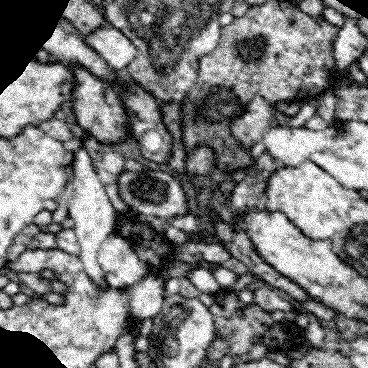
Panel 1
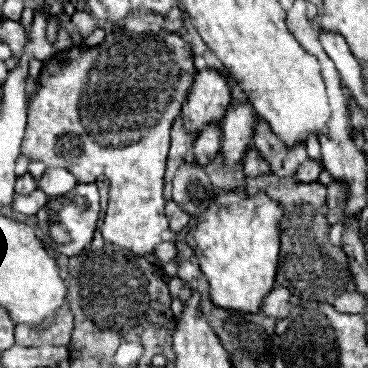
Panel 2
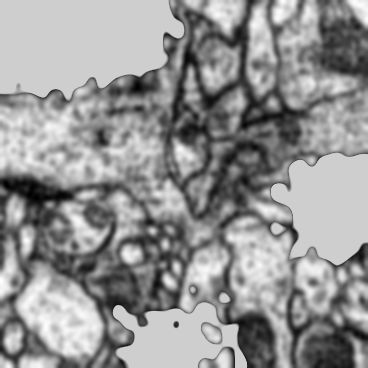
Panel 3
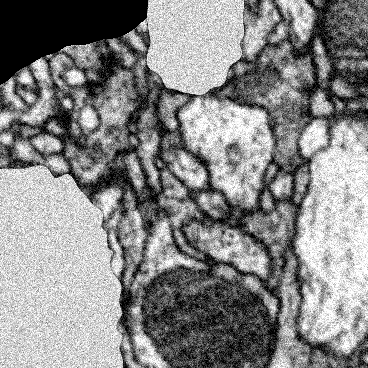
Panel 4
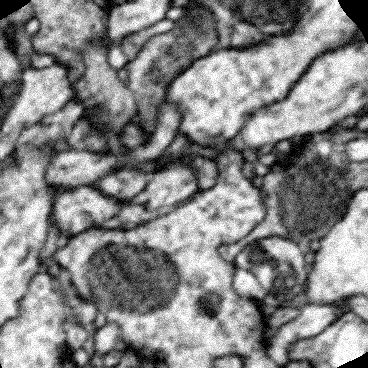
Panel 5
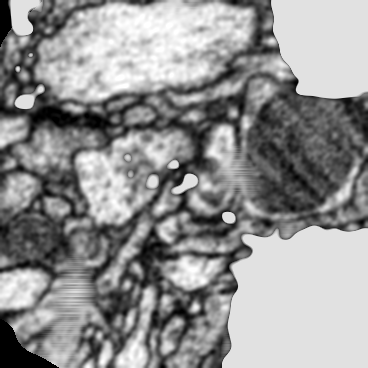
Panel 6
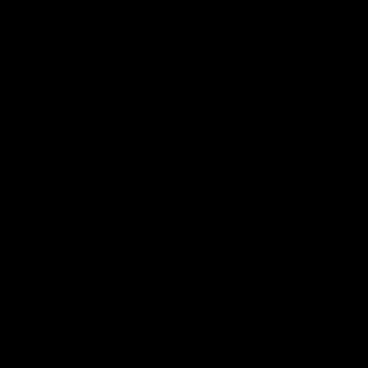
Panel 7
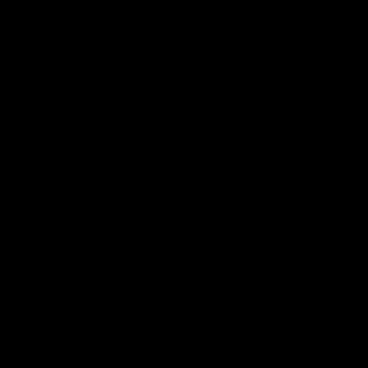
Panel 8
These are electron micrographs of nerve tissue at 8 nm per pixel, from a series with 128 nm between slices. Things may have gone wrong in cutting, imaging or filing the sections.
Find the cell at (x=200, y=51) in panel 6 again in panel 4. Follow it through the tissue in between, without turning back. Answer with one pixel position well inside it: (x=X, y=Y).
(x=342, y=236)

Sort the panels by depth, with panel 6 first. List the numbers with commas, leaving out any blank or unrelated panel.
6, 4, 2, 5, 3, 1

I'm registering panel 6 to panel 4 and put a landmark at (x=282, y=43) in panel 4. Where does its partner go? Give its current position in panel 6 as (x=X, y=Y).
(x=5, y=157)

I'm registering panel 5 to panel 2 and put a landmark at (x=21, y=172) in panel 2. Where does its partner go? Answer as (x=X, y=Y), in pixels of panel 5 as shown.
(x=252, y=333)

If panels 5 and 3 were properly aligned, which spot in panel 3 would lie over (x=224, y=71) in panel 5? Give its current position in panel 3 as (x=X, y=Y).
(x=273, y=268)

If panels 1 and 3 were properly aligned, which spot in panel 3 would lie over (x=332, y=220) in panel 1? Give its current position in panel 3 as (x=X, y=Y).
(x=254, y=293)

